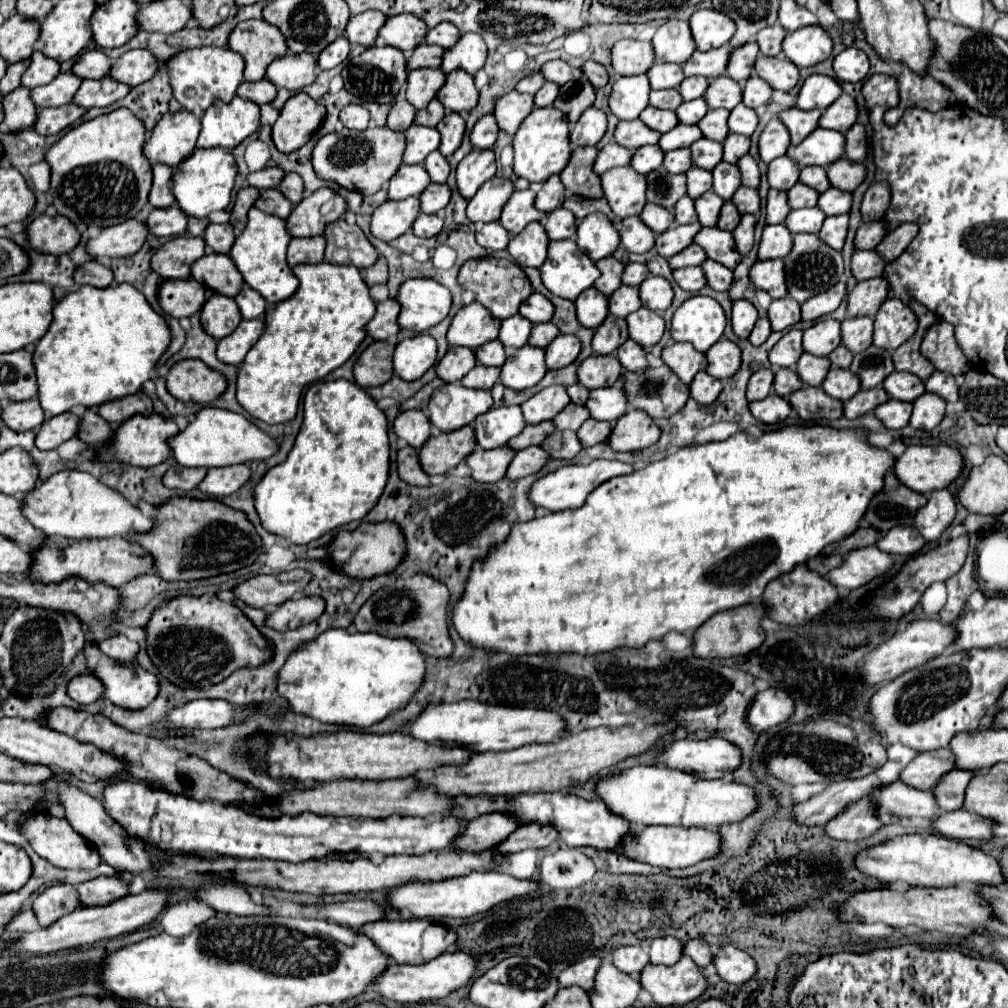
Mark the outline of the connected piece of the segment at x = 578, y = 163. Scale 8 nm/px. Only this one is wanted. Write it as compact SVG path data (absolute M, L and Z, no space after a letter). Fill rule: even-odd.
M576 147L572 151L570 163L560 173L560 179L570 193L588 199L598 199L604 195L600 175L594 173L592 169L596 155L598 155L596 147Z

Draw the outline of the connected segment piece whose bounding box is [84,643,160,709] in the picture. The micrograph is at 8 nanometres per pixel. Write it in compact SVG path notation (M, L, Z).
M86 643L84 653L90 673L104 681L104 697L114 705L120 705L124 709L144 709L156 699L160 683L154 673L144 671L140 665L138 669L132 665L116 665L116 661L108 661L92 643Z

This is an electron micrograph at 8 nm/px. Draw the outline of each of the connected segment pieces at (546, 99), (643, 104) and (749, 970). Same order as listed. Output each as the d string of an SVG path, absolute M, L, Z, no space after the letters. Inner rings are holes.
M546 81L546 85L534 95L536 107L548 107L548 105L552 105L554 99L558 97L558 89L560 89L560 85L556 85L552 81Z
M646 75L618 77L612 85L610 109L618 119L636 119L648 107L650 81Z
M726 945L716 953L714 965L718 969L718 975L732 985L744 985L758 971L756 961L746 951L732 945Z

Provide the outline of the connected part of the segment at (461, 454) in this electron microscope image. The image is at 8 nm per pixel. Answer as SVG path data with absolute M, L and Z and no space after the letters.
M474 427L430 437L420 449L420 463L428 475L446 475L476 449Z

